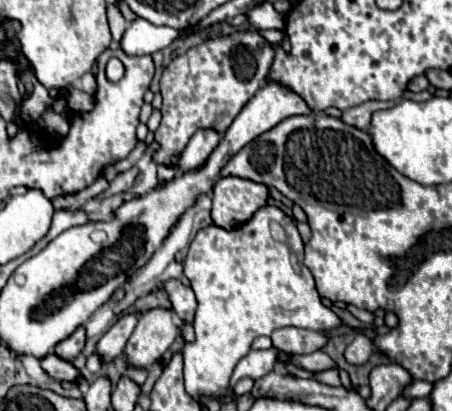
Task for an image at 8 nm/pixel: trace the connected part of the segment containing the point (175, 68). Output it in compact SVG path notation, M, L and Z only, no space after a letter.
M246 29L226 37L208 39L172 59L160 79L164 103L160 109L162 121L156 129L156 141L160 143L160 149L150 153L154 163L176 167L180 153L198 129L212 129L224 137L240 109L266 83L272 61L272 43L268 43L258 29Z

